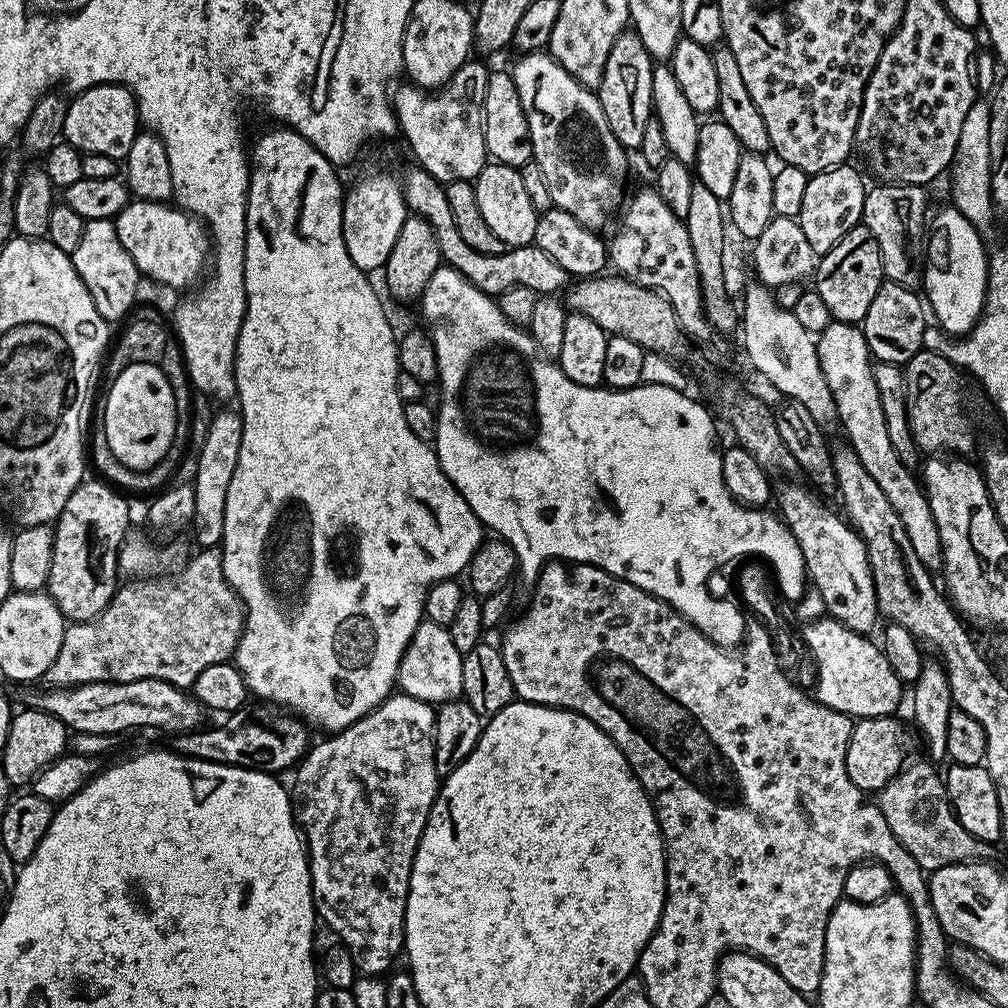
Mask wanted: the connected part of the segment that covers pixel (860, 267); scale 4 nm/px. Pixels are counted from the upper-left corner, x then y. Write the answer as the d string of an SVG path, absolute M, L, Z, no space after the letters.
M857 226L825 256L819 257L818 267L814 272L814 289L822 296L823 302L826 302L833 321L859 325L866 310L870 310L870 302L874 302L874 294L878 294L884 279L878 242L874 242L874 234L870 234L870 230L862 226Z

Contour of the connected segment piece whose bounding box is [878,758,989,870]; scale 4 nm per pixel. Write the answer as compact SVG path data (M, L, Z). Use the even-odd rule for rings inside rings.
M921 758L917 764L909 763L885 788L878 793L878 803L886 818L886 826L914 854L914 862L925 870L935 870L947 864L963 864L984 858L989 845L982 840L975 840L958 822L951 804L942 795L946 784L935 772L927 759Z

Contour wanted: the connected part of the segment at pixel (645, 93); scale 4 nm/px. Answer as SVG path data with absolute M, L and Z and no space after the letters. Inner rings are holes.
M634 30L621 32L614 42L614 46L610 46L610 58L606 58L606 66L602 70L602 82L598 89L598 95L602 106L602 114L606 114L606 122L610 124L610 130L614 134L614 138L618 138L618 142L625 150L640 149L644 130L646 130L646 122L650 122L654 118L652 111L653 67L652 55L646 50L646 46L642 46L642 38L638 38L638 34Z

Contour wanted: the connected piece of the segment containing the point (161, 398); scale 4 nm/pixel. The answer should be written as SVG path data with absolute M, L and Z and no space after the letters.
M131 364L111 377L110 383L102 430L114 458L136 472L161 464L176 438L176 403L166 374L162 374L159 364Z

